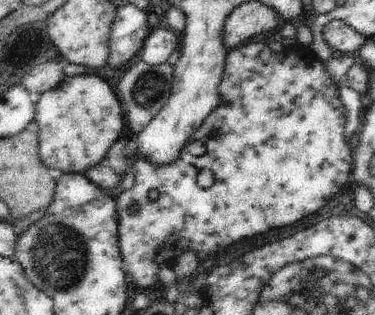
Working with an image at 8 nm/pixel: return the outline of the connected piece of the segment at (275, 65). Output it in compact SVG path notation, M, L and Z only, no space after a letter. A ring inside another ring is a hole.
M261 41L261 43L251 43L230 51L223 85L221 85L221 96L225 101L221 103L221 106L205 121L205 125L194 135L195 139L201 140L207 146L206 154L197 157L197 155L193 155L193 153L189 153L186 150L184 152L185 155L179 161L171 163L171 165L157 165L151 159L135 154L132 159L132 171L136 177L136 184L130 190L118 191L120 195L118 201L121 215L121 245L123 245L125 261L129 263L127 271L134 278L132 286L134 288L137 287L139 291L149 289L155 293L158 288L164 286L159 277L161 275L161 267L167 264L169 267L174 268L185 251L199 253L201 262L213 259L215 255L221 255L231 245L243 241L243 239L251 239L251 237L257 237L257 235L262 233L269 233L271 229L282 230L281 227L293 225L293 223L301 221L303 217L313 215L315 211L319 211L327 203L325 199L331 199L339 189L343 189L347 183L350 183L350 172L353 169L352 164L354 161L354 142L345 141L345 135L343 135L347 117L345 115L346 109L340 99L341 85L340 81L331 79L327 67L323 65L323 62L309 48L302 46L287 47L280 53L275 53L267 43ZM203 169L209 169L214 172L216 180L211 188L203 189L199 185L199 172L203 171ZM133 204L138 206L135 213L132 213L130 210Z

